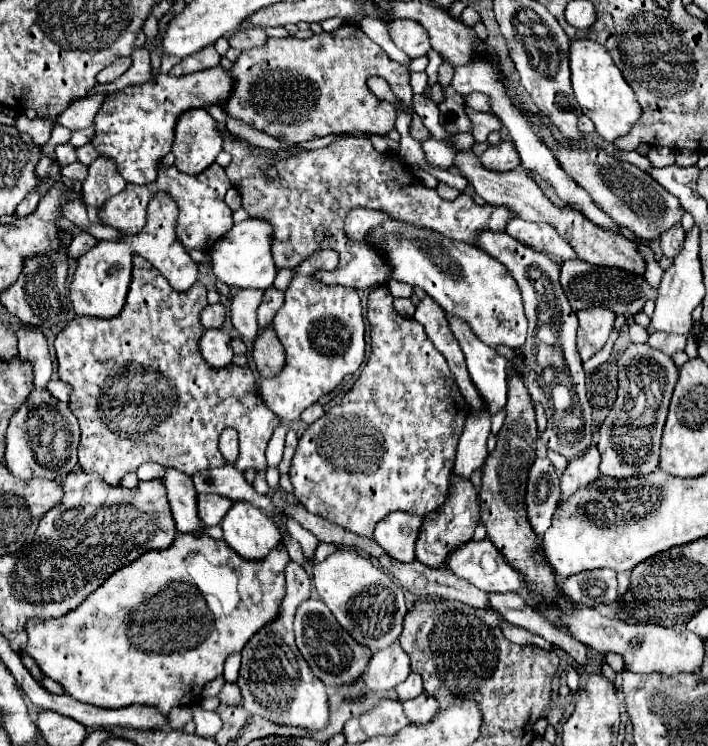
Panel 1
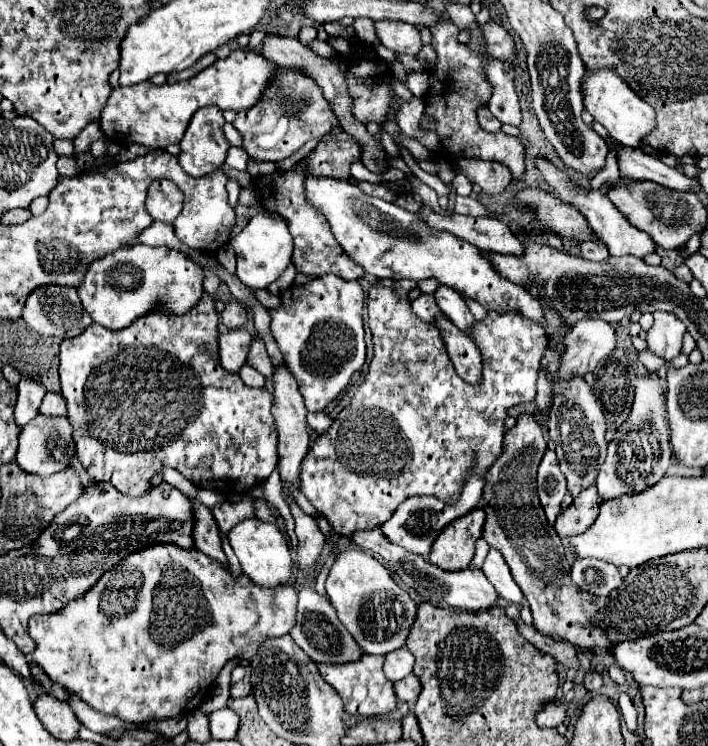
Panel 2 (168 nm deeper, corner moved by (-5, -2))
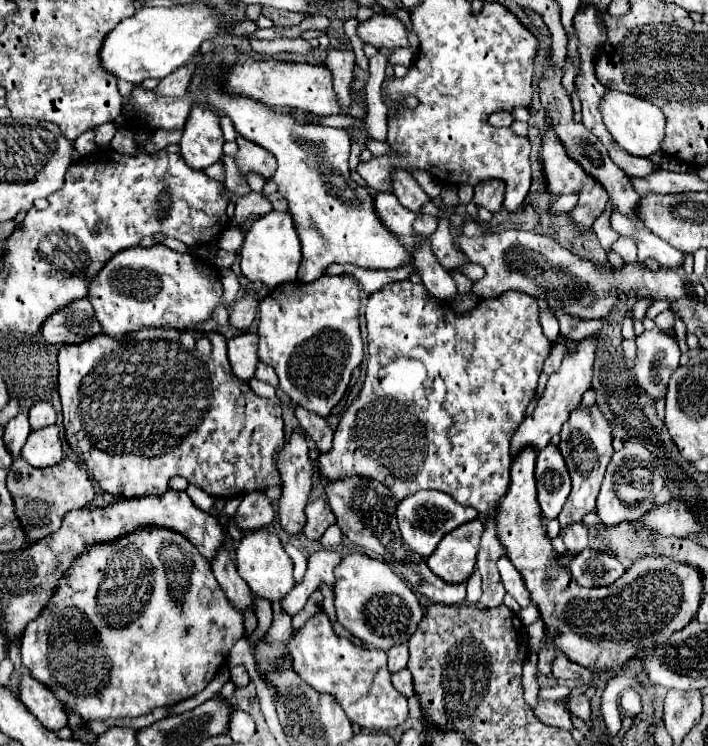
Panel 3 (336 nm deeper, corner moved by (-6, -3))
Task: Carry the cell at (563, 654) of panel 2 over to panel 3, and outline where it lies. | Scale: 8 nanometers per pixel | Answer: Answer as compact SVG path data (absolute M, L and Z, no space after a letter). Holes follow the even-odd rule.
M560 652L560 656L556 656L556 664L552 666L552 674L554 674L554 678L578 680L578 682L582 682L582 684L594 686L592 670L588 670L588 668L584 668L584 666L578 666L578 664L570 662L562 652Z

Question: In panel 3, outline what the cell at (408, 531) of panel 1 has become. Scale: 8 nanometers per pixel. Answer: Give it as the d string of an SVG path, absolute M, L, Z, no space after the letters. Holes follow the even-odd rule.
M420 490L420 492L416 492L416 494L412 494L400 502L400 508L396 508L396 516L398 516L398 526L400 526L404 542L414 552L428 558L436 550L438 542L448 532L474 520L478 516L478 512L476 512L476 508L456 504L456 500L452 500L448 494L444 494L440 490Z

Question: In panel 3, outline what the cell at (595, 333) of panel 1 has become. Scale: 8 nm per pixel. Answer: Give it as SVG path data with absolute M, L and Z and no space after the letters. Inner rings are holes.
M588 336L584 340L578 342L578 348L576 352L568 354L564 360L562 360L562 366L558 372L554 372L550 378L548 378L548 384L544 388L544 394L542 398L538 400L534 412L530 416L526 416L520 426L516 428L516 432L512 434L512 448L510 448L510 454L512 456L518 456L524 448L536 448L536 450L542 450L550 444L552 436L560 432L562 424L570 418L570 412L580 404L582 400L582 394L590 388L592 384L592 364L594 364L594 350L596 350L596 338L594 336Z

